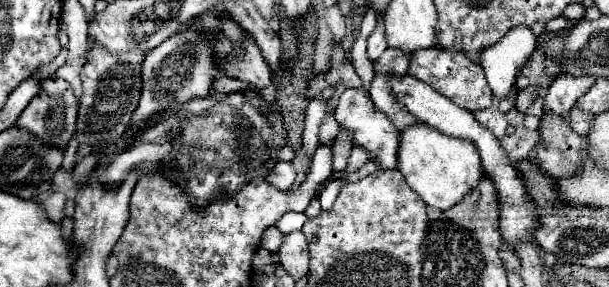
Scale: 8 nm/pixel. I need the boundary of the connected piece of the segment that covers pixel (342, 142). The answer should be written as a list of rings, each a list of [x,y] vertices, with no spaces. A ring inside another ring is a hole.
[[[340,128],[337,138],[331,145],[333,171],[342,171],[346,168],[352,148],[351,142],[351,132]]]

